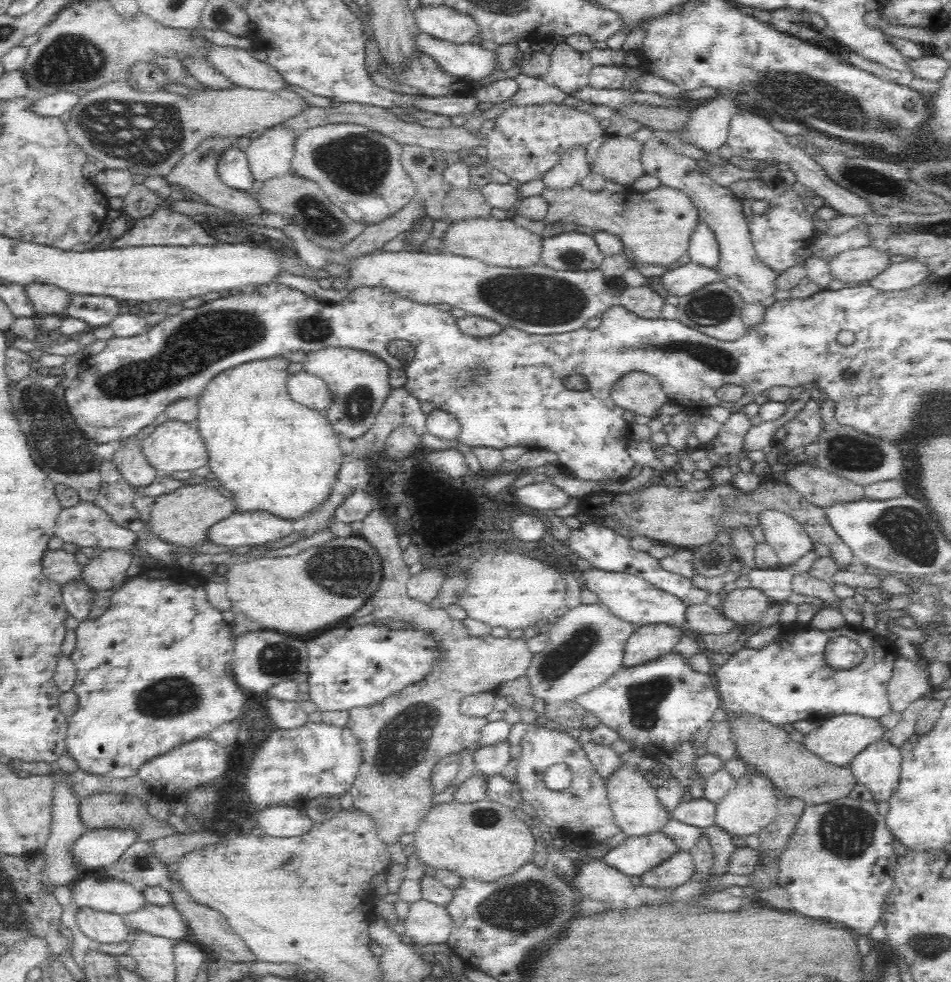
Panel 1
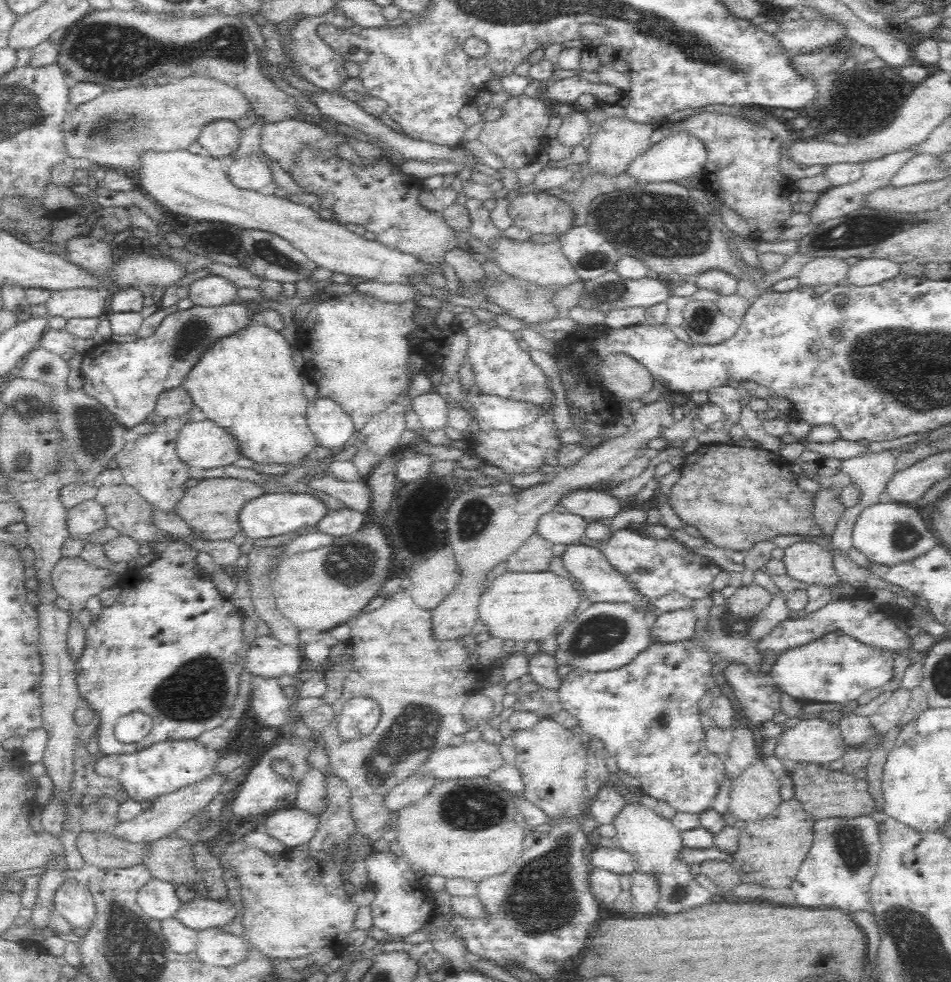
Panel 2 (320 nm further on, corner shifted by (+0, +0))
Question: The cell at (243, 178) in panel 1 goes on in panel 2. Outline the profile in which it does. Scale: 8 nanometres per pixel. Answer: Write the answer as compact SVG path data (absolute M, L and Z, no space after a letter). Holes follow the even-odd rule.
M214 120L202 126L196 140L208 154L220 159L238 148L240 132L231 120Z

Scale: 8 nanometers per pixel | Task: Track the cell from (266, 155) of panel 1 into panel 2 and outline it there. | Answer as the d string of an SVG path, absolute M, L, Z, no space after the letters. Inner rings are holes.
M250 155L226 164L226 175L240 190L263 192L273 184L268 163L258 155Z

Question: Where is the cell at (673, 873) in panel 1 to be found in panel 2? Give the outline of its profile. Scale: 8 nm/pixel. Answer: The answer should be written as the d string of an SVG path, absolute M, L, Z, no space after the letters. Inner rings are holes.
M635 870L630 873L631 887L629 889L632 895L631 914L634 916L642 916L642 914L650 914L659 902L658 885L656 885L656 877L650 874L642 874Z

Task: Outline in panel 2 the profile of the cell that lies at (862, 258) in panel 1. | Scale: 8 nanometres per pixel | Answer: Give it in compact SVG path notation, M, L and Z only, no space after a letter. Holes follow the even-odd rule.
M834 257L811 258L796 274L798 287L813 287L817 290L838 285L846 279L848 264L844 259Z

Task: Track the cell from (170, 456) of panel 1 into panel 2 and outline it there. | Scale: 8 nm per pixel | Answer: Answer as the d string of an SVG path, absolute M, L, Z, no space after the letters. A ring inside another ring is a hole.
M208 419L184 426L177 450L186 465L198 470L224 468L244 458L234 435Z

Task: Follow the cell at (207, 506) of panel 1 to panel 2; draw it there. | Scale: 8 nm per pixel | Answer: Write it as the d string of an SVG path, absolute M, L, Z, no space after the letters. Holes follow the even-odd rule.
M216 476L202 479L199 484L188 489L175 513L192 526L196 530L195 534L204 541L230 540L238 532L242 533L239 521L242 508L248 502L264 495L264 488L261 485L262 483L234 477Z

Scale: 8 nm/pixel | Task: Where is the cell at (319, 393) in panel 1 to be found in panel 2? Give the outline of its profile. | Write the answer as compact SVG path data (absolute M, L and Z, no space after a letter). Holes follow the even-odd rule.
M318 396L316 401L308 403L306 414L310 431L316 442L315 446L342 449L354 438L356 432L354 422L350 418L350 415L346 414L346 411L337 402L332 402L330 399Z

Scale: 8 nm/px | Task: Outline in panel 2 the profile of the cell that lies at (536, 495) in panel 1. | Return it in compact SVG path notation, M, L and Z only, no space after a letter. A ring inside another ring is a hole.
M578 489L560 502L560 509L593 521L614 518L623 511L621 502L606 491Z

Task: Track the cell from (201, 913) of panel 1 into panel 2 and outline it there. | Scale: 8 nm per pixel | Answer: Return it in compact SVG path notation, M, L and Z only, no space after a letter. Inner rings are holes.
M168 835L146 845L148 850L141 864L154 879L176 885L196 880L196 871L192 872L193 845L189 840Z

